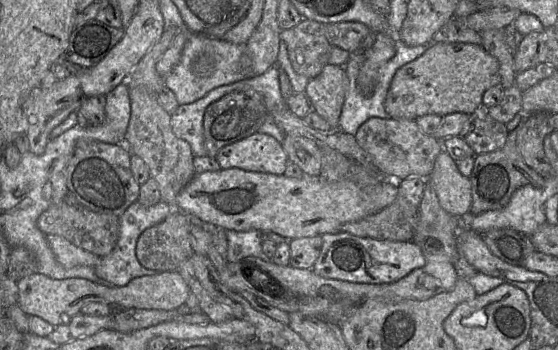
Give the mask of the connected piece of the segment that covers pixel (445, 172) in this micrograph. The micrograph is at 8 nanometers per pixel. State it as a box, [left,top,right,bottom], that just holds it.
[428,150,470,218]

